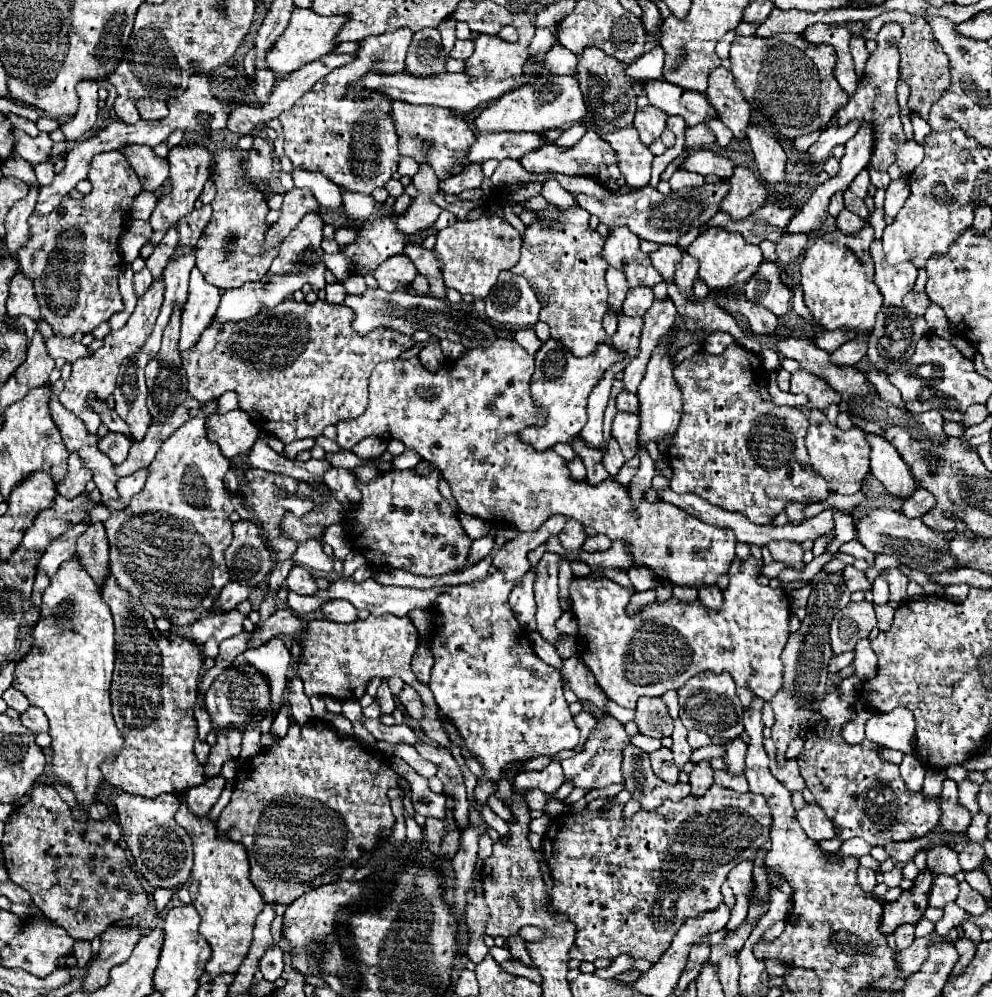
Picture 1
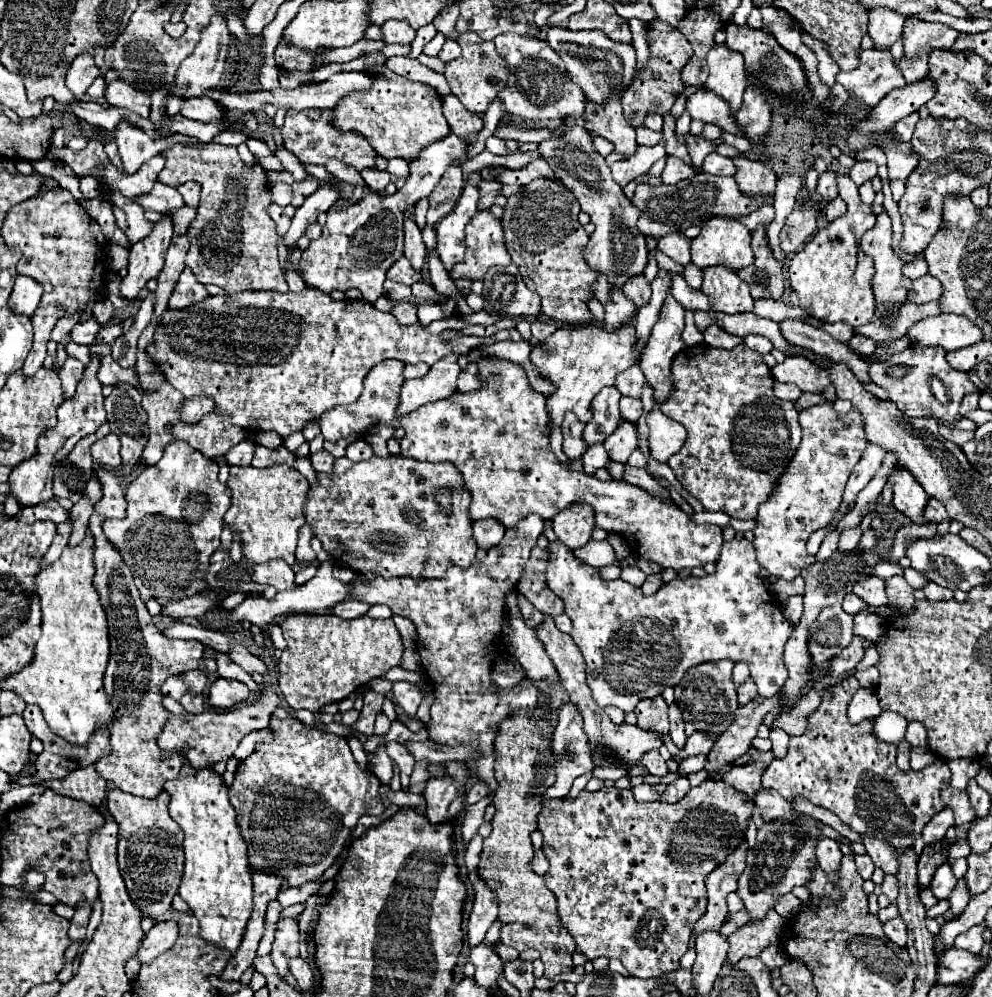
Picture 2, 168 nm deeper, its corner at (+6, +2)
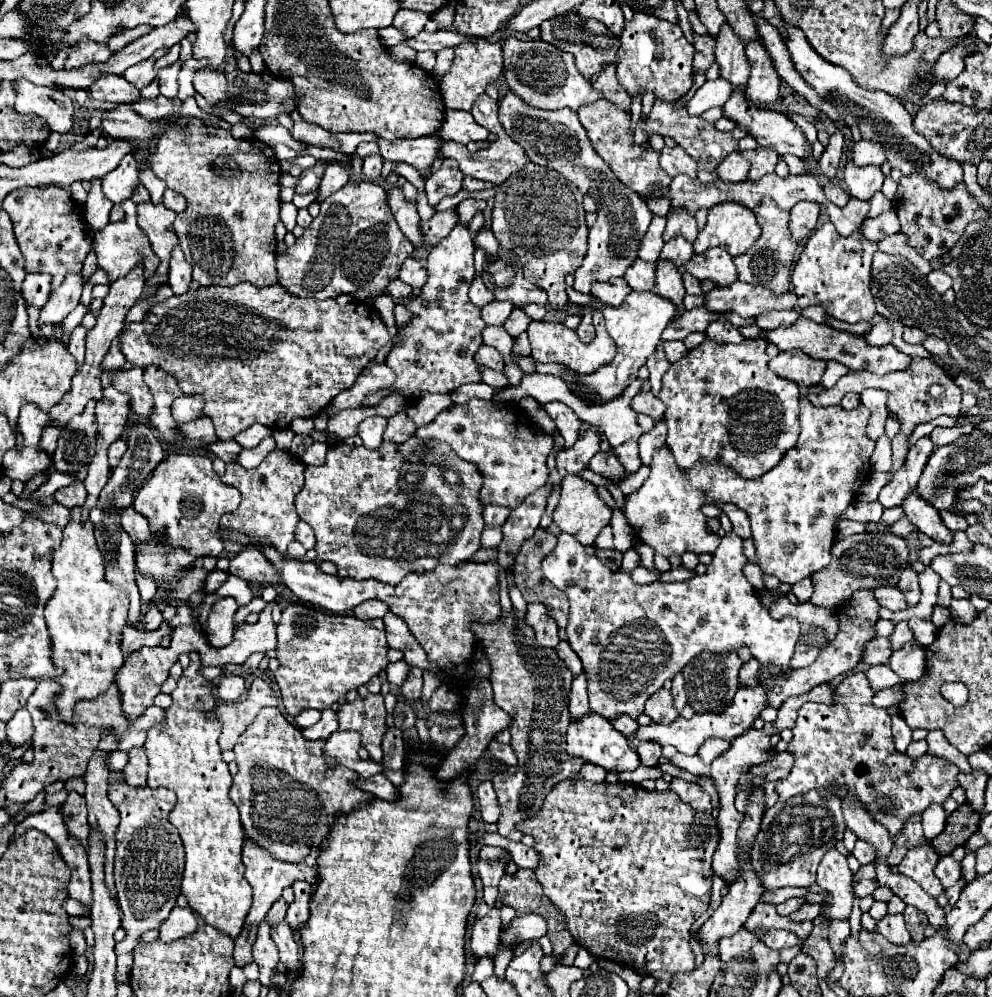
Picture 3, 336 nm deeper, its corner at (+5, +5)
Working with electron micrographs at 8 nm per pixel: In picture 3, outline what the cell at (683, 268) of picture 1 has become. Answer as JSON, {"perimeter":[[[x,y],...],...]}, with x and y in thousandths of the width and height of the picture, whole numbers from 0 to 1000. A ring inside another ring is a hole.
{"perimeter":[[[679,209],[679,213],[675,213],[671,217],[671,231],[669,231],[669,243],[677,241],[681,235],[692,237],[692,241],[700,243],[704,237],[704,227],[702,221],[696,213],[692,213],[692,209]]]}

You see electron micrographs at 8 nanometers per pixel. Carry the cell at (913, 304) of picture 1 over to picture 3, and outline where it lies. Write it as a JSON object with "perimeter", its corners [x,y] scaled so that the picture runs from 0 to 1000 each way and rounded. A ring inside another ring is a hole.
{"perimeter":[[[940,271],[933,279],[935,279],[938,287],[940,287],[944,293],[948,293],[948,295],[952,295],[952,293],[960,287],[960,279],[958,279],[952,271]]]}

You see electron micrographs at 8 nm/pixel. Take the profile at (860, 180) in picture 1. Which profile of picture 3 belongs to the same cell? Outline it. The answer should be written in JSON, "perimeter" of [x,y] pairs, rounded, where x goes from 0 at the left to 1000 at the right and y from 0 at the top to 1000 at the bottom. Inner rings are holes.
{"perimeter":[[[869,138],[861,144],[859,160],[867,166],[873,166],[873,164],[885,164],[887,166],[893,160],[891,146],[883,138]]]}

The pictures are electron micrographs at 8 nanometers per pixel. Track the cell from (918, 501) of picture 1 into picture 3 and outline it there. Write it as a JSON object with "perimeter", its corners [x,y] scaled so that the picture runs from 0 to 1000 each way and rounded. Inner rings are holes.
{"perimeter":[[[948,514],[952,526],[960,532],[960,534],[966,534],[966,532],[974,532],[976,530],[976,524],[972,518],[962,518],[962,514]]]}

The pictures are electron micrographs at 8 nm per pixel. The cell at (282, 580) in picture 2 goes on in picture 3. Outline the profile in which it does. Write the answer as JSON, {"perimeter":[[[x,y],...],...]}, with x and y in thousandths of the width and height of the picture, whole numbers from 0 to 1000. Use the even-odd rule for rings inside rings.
{"perimeter":[[[250,550],[232,558],[230,574],[246,580],[248,584],[280,586],[280,578],[276,578],[276,572],[272,570],[272,566],[268,566],[268,560],[258,550]]]}

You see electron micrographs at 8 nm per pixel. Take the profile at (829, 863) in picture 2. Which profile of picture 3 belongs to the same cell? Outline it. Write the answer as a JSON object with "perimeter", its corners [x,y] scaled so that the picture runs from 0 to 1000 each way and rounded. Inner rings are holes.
{"perimeter":[[[843,851],[831,857],[825,869],[823,887],[841,899],[837,911],[831,911],[827,919],[835,923],[855,923],[859,915],[859,905],[861,905],[859,873],[855,871],[853,859],[849,859]]]}

